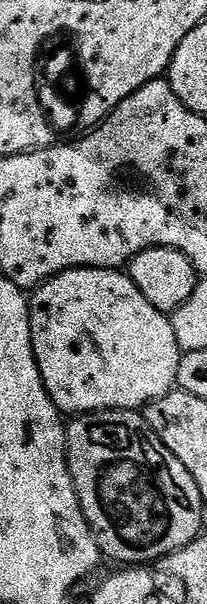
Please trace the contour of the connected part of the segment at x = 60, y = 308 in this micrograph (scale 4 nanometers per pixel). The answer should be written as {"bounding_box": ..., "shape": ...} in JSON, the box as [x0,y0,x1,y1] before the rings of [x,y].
{"bounding_box":[29,269,182,415],"shape":[[[68,269],[59,275],[55,275],[49,281],[45,281],[36,289],[32,290],[29,297],[29,322],[31,323],[31,339],[33,340],[33,354],[37,360],[37,366],[41,372],[43,383],[47,387],[47,391],[51,395],[51,399],[57,404],[57,408],[65,415],[84,415],[86,413],[103,413],[106,409],[132,409],[134,411],[144,410],[146,405],[150,405],[155,399],[159,399],[163,395],[173,392],[177,384],[177,372],[179,371],[179,363],[182,359],[181,348],[179,343],[175,343],[175,327],[172,320],[166,314],[159,312],[155,307],[151,307],[151,303],[147,303],[147,298],[143,295],[143,291],[139,291],[139,287],[135,287],[135,283],[129,277],[128,272],[118,271],[115,269]]]}

